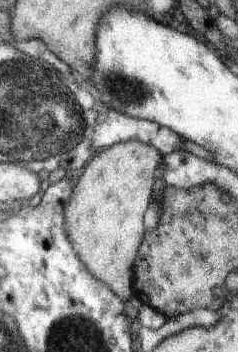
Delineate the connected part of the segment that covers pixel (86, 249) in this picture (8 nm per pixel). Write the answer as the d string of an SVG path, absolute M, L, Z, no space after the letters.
M138 139L103 148L84 165L64 209L67 235L75 253L91 275L107 284L121 301L134 293L133 265L145 235L142 219L153 189L153 169L159 161L161 152Z

